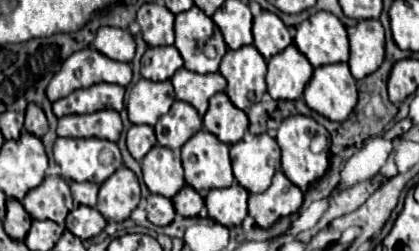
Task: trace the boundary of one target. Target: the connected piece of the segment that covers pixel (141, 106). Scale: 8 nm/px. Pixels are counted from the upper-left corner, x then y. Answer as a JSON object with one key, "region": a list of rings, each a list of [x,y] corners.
{"region":[[[140,79],[128,97],[126,109],[130,123],[136,125],[156,125],[162,115],[166,115],[176,101],[174,87],[170,81],[148,81]]]}

